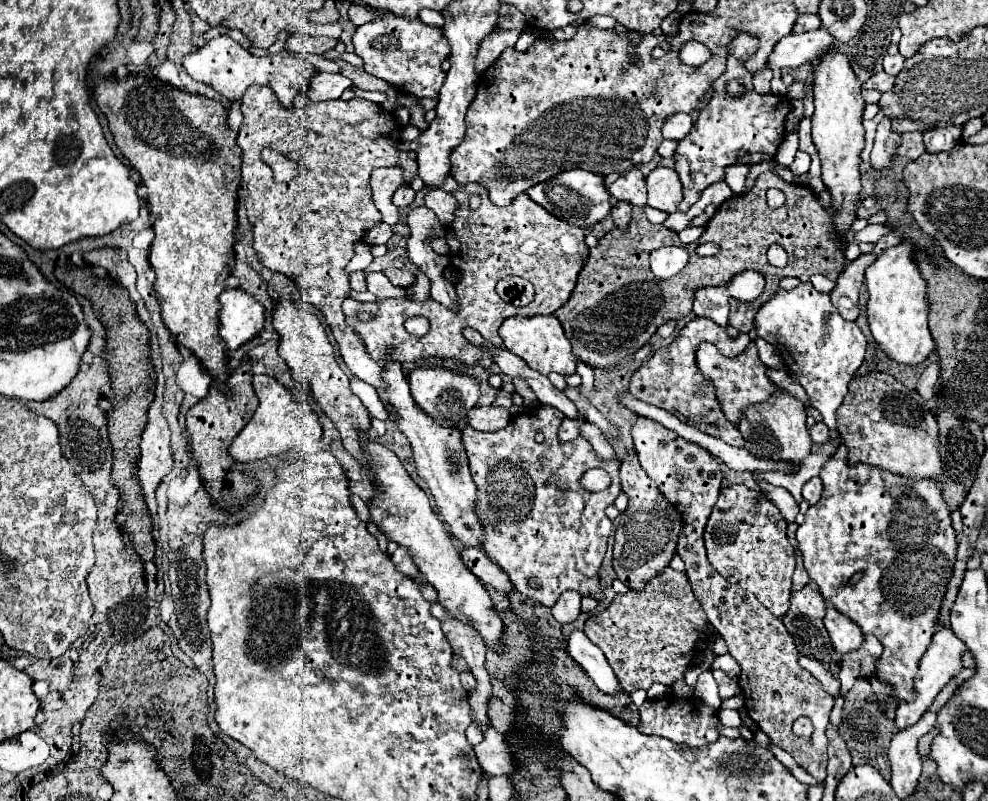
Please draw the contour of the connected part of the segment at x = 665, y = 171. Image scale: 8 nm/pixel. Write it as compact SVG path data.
M656 167L648 177L648 205L654 209L674 213L682 199L682 183L678 173L670 167Z

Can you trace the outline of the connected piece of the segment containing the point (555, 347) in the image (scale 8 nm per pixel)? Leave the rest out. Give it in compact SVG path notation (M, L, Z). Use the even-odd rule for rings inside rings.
M532 315L532 317L508 317L500 327L500 337L504 339L504 345L514 355L522 357L532 369L536 369L542 375L548 375L552 371L560 375L572 375L576 371L578 359L572 353L572 345L564 335L564 329L556 315Z

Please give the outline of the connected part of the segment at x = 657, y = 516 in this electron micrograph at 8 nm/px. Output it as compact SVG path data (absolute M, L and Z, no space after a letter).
M630 453L620 467L622 491L628 495L628 509L620 515L620 523L614 535L614 571L618 579L630 589L642 589L648 579L658 575L672 559L676 551L676 539L680 535L680 513L660 495L656 483L644 473L636 453Z

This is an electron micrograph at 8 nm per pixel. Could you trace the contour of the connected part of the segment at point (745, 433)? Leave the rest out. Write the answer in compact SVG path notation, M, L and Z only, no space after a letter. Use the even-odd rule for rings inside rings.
M776 391L768 403L750 407L738 425L742 437L746 439L746 449L760 459L806 459L812 449L812 439L806 429L804 405L794 399L788 391Z

